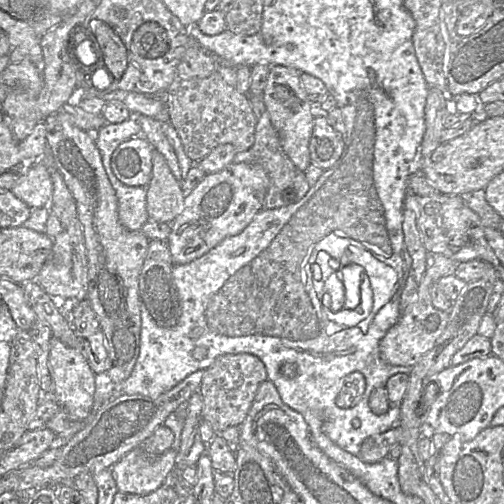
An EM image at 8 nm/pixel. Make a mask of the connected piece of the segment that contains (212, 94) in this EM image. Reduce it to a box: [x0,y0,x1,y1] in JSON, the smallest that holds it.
[165,71,257,163]

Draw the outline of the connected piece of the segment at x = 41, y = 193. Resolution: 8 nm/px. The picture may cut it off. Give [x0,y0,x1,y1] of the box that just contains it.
[11,162,53,209]

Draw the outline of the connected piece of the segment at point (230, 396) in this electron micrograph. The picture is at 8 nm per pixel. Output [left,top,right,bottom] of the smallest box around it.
[199,354,267,435]

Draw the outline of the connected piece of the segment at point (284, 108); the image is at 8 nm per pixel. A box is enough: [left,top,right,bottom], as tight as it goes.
[263,65,317,171]

